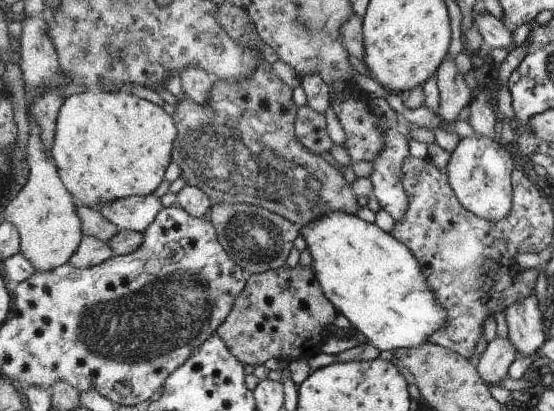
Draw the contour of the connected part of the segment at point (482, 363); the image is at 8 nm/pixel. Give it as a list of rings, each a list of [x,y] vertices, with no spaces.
[[[496,336],[482,352],[478,363],[478,373],[484,383],[491,386],[500,384],[508,377],[508,367],[518,358],[517,349],[506,337]]]

